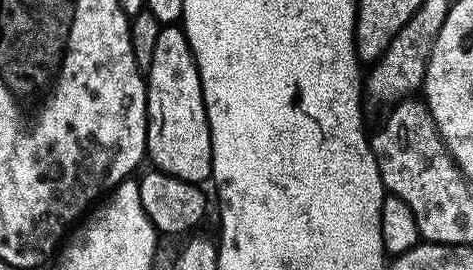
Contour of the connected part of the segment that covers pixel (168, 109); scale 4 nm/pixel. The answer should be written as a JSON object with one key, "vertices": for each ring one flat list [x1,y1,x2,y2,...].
{"vertices":[[177,24,162,25,159,40,155,43,155,56,147,68,147,85,145,87,145,152,156,169,164,174,175,176,179,180,204,183,213,173,213,149,211,132,205,111,205,101,201,91,201,77,197,71,197,62,193,59,193,49,184,29]]}

